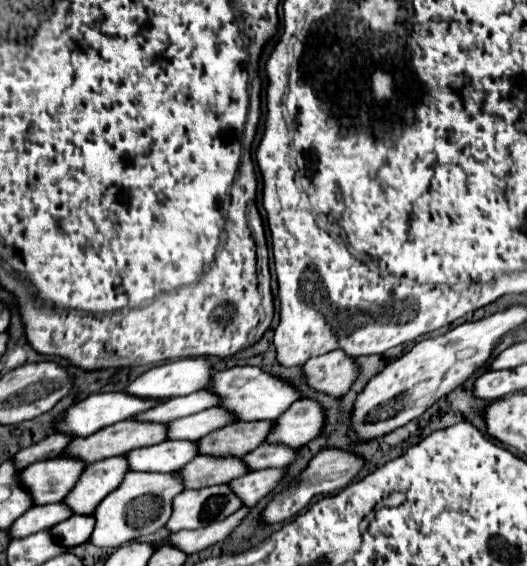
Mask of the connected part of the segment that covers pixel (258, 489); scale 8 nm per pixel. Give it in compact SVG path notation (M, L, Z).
M268 468L262 472L246 472L240 478L228 482L230 490L240 498L244 506L254 506L260 498L264 498L284 476L284 470Z

